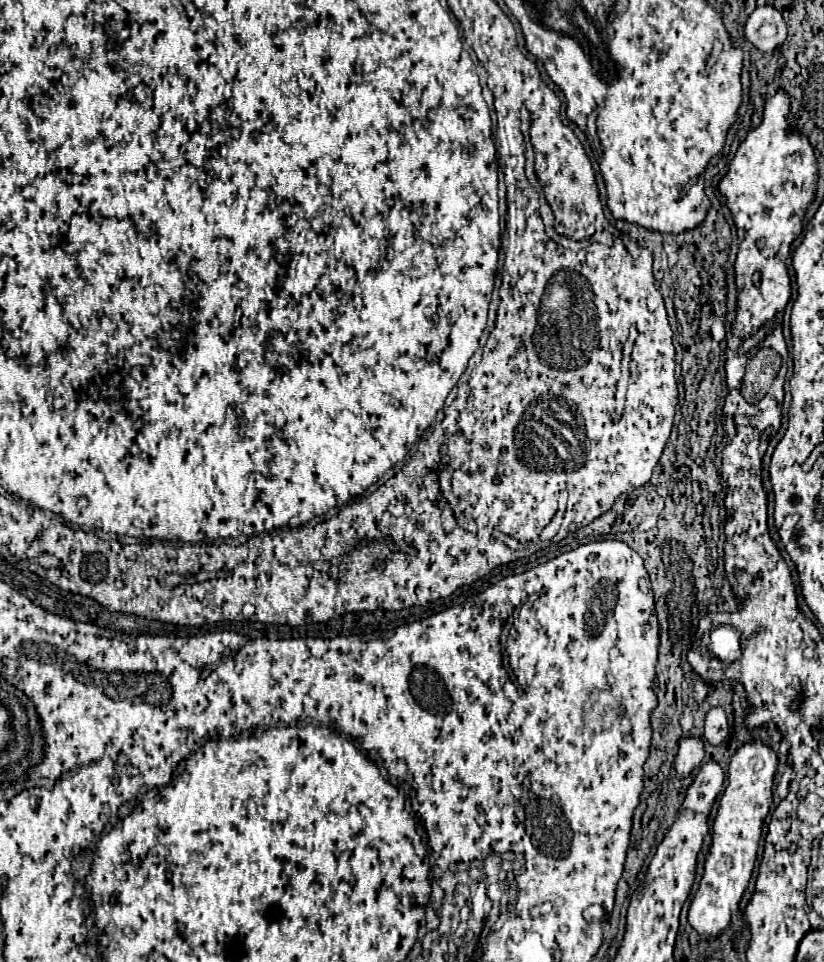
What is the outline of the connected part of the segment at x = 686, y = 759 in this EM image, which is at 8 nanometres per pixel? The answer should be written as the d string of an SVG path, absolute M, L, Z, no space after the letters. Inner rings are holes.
M682 738L680 740L680 750L676 754L676 760L674 760L674 768L676 768L676 774L680 778L686 778L692 774L692 770L696 766L700 766L704 758L704 740L702 738Z

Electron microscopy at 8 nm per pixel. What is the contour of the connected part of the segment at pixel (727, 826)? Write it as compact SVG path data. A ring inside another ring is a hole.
M762 742L744 744L730 760L728 786L720 798L720 806L714 818L712 844L704 862L704 874L688 908L688 924L700 934L702 940L712 940L722 934L722 930L730 924L732 912L738 908L738 902L748 886L756 864L762 824L772 804L772 782L776 766L776 754Z

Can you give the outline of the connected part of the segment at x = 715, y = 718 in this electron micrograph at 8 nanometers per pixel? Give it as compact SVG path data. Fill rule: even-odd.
M712 708L706 716L706 724L704 724L704 738L708 742L724 742L728 736L728 722L726 722L726 714L722 708Z

